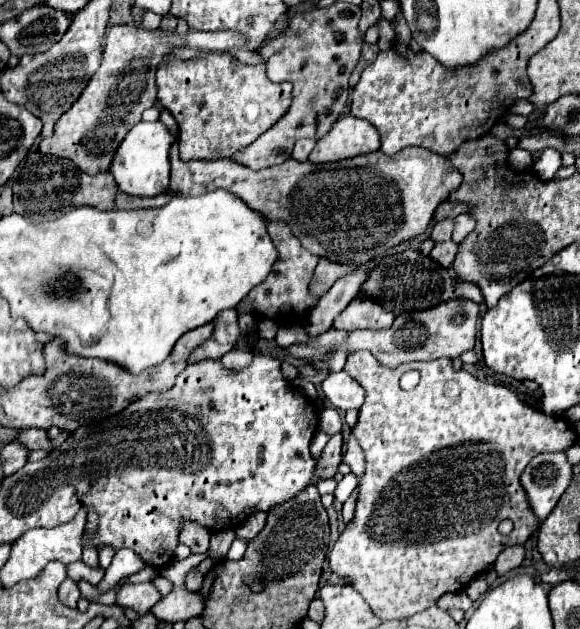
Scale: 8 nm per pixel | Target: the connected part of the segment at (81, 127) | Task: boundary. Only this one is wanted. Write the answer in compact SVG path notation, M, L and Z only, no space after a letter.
M134 20L132 24L110 26L104 38L100 68L94 72L92 80L88 80L84 92L72 104L72 108L64 112L64 116L60 116L54 134L50 138L42 138L40 152L70 158L86 174L98 174L108 170L112 154L122 142L122 138L134 124L140 122L142 112L156 102L154 74L164 54L168 54L168 50L172 48L184 48L184 44L190 44L190 48L200 48L204 52L222 52L236 48L248 50L248 38L242 32L232 30L196 32L190 28L188 34L180 36L176 30L142 28L140 20Z

